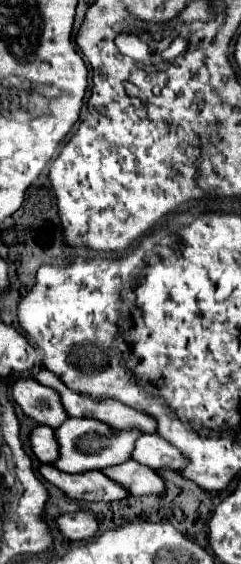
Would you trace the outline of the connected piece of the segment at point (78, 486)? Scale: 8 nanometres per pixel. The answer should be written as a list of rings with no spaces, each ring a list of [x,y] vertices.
[[[42,465],[40,467],[42,477],[62,489],[72,499],[86,499],[86,501],[114,501],[124,499],[130,493],[116,483],[114,479],[108,479],[102,471],[84,471],[84,473],[64,473],[58,471],[54,465]]]

